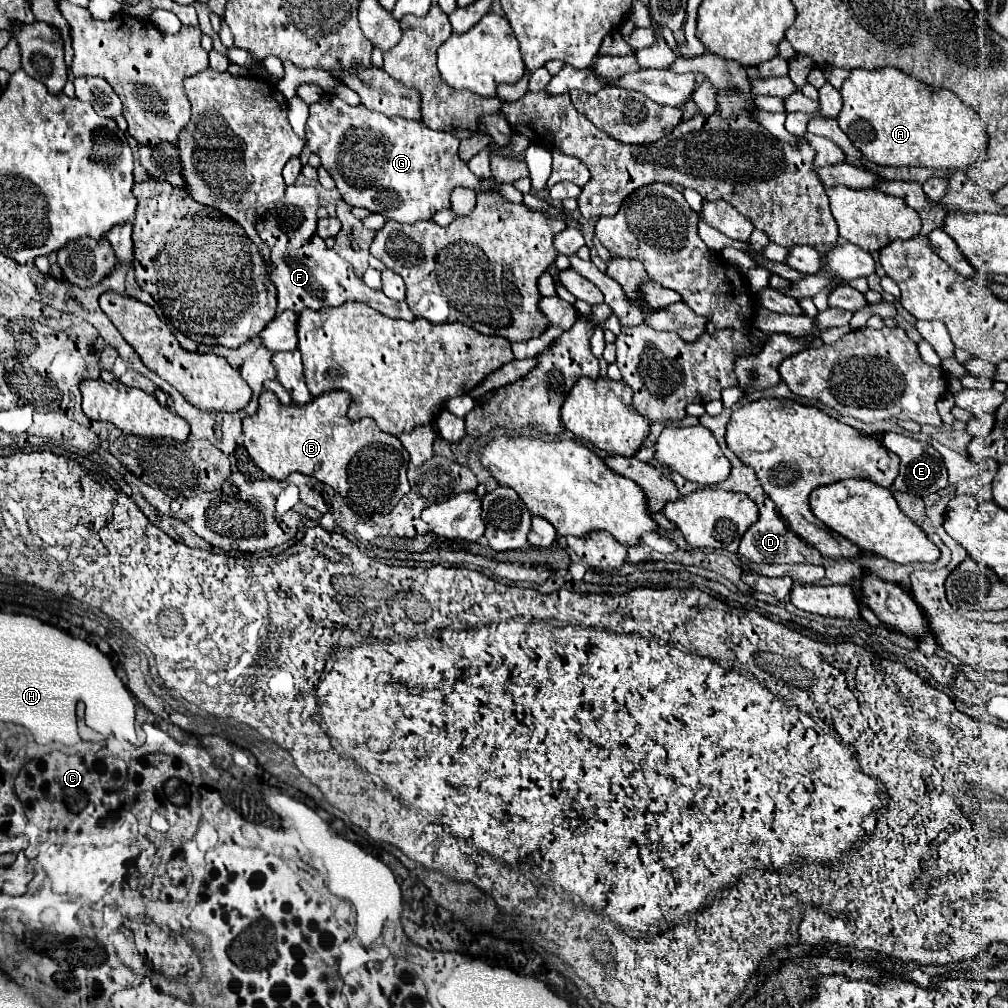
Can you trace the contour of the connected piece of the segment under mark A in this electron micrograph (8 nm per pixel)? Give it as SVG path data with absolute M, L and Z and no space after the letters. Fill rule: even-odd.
M883 67L877 71L853 69L841 87L843 109L839 113L839 127L849 141L873 163L881 165L917 165L935 169L967 169L987 151L987 133L983 121L963 101L945 89L929 87L895 67Z

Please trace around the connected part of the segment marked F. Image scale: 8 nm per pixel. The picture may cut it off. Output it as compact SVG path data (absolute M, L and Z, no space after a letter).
M291 185L285 189L285 197L275 203L273 209L257 217L257 233L265 245L269 245L269 261L273 265L271 279L279 291L279 305L275 317L285 309L301 313L303 309L319 311L323 307L339 307L347 301L361 301L379 311L385 317L415 321L415 315L405 301L393 301L383 291L369 289L355 277L353 267L341 259L333 249L325 247L325 241L315 233L317 223L317 189L307 185Z

